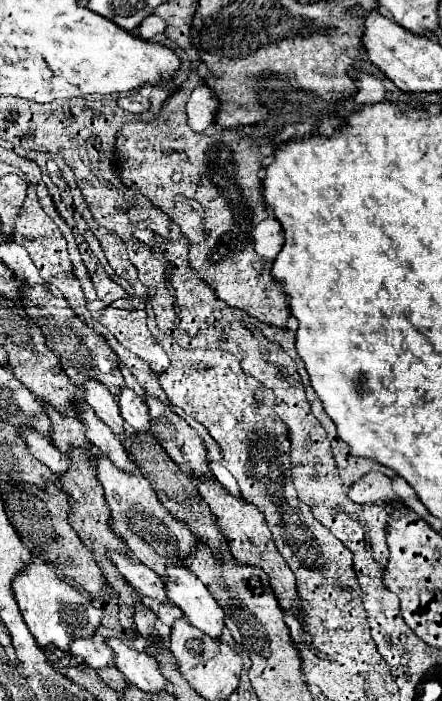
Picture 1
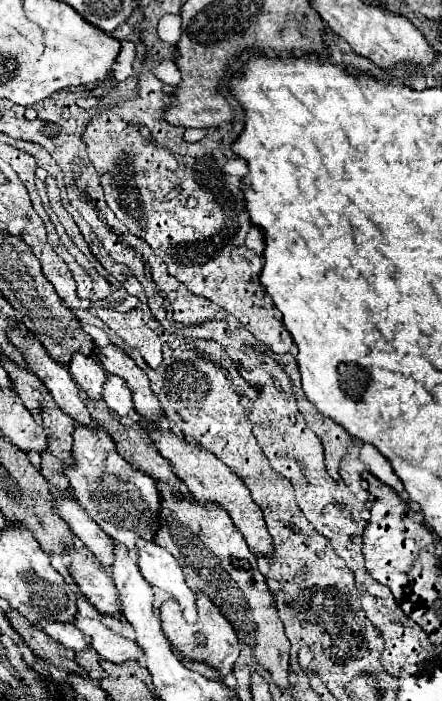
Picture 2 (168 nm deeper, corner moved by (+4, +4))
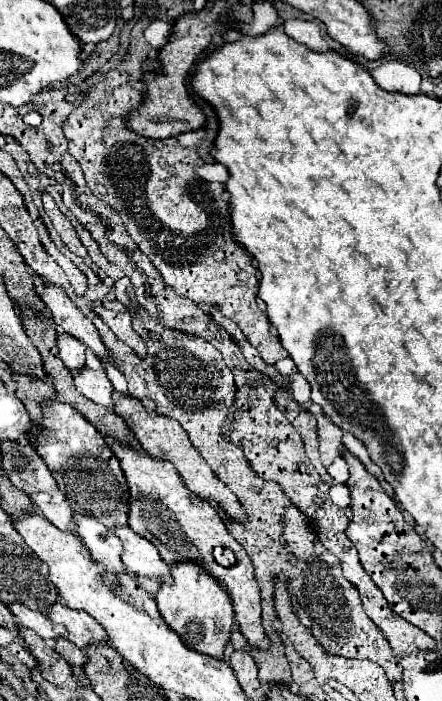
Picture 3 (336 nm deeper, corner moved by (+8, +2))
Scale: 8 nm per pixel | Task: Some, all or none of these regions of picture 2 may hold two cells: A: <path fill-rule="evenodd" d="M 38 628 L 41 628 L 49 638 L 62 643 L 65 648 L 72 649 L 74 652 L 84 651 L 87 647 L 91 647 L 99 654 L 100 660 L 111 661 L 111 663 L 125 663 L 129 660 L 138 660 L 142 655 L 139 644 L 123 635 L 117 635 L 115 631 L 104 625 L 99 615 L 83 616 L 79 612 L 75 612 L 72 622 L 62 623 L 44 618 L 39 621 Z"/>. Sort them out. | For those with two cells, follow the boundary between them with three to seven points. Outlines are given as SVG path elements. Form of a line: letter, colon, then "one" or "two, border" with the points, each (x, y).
A: two, border (72, 622), (89, 638), (90, 646)

